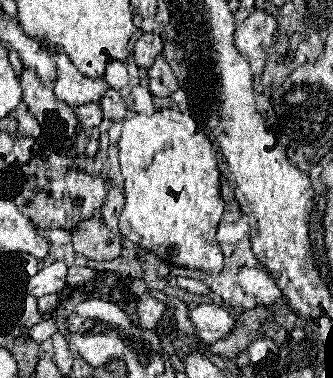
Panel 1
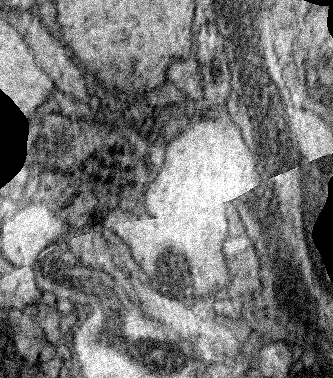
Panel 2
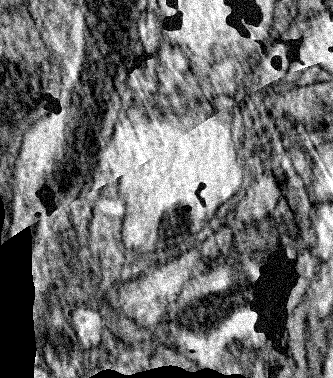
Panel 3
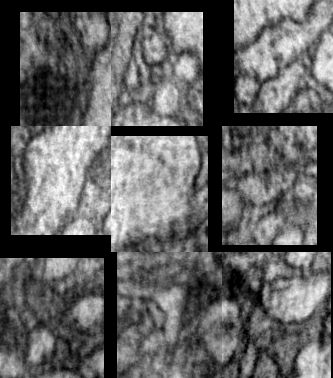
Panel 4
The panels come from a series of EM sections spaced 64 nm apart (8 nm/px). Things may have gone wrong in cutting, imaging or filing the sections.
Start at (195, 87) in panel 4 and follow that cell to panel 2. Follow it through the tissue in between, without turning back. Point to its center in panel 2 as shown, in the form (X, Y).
(174, 127)

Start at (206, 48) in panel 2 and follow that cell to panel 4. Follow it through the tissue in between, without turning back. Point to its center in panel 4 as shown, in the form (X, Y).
(154, 44)

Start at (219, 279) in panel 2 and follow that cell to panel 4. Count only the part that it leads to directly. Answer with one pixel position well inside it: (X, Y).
(146, 161)

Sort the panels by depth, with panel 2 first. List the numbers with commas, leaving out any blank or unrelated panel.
2, 3, 1, 4

